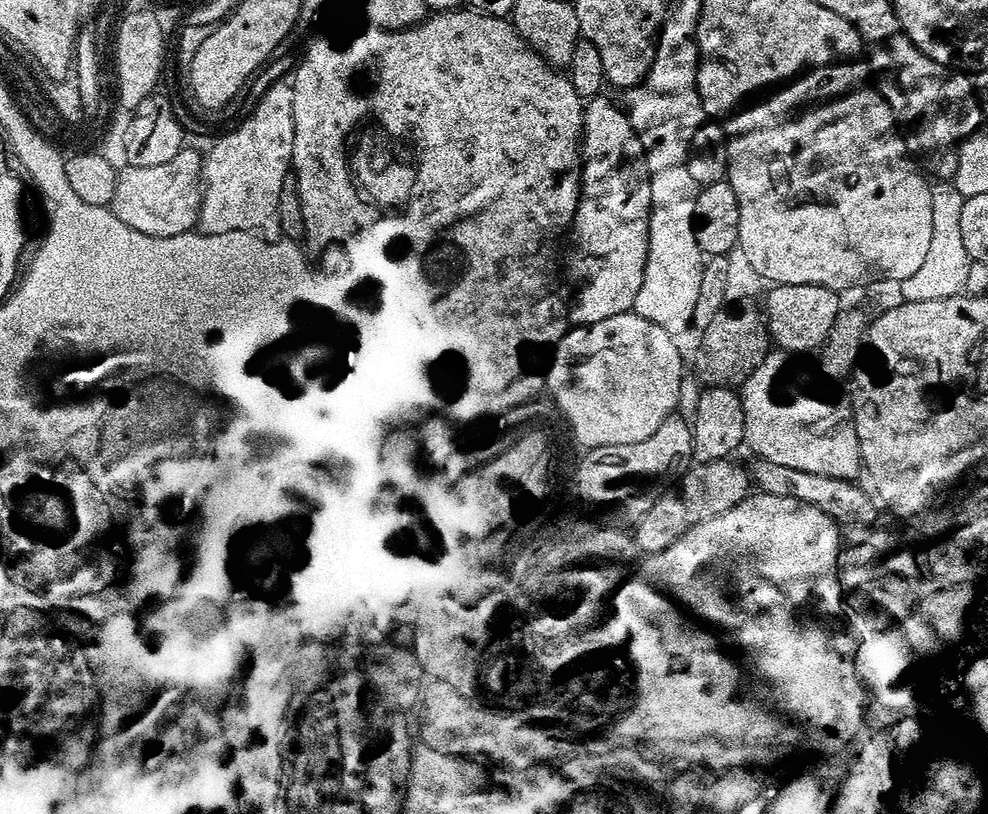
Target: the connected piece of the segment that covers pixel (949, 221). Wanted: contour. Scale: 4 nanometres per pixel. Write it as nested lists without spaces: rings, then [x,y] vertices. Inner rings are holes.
[[[936,182],[930,187],[930,210],[934,217],[934,231],[930,233],[930,247],[926,259],[910,278],[899,281],[901,297],[914,302],[926,302],[938,298],[950,298],[964,292],[966,273],[970,270],[972,259],[966,254],[962,243],[962,202],[964,196],[952,182]]]

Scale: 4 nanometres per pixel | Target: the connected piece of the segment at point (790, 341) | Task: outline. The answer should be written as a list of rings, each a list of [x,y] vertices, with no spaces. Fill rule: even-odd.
[[[778,284],[769,287],[768,297],[762,303],[764,319],[768,326],[771,343],[785,353],[802,352],[815,346],[823,345],[830,334],[830,326],[834,326],[834,318],[842,311],[841,293],[830,290],[821,284]]]

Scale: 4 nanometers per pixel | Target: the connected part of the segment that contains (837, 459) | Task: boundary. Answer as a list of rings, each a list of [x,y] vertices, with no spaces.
[[[773,351],[739,389],[744,411],[744,444],[752,447],[759,459],[778,462],[778,466],[855,481],[856,475],[861,475],[862,465],[858,434],[849,413],[812,392],[803,392],[792,381],[787,359],[783,351]]]

